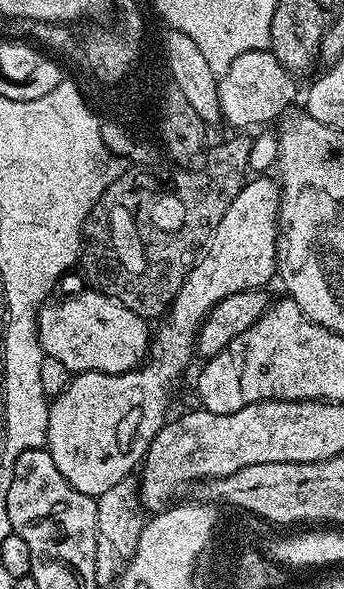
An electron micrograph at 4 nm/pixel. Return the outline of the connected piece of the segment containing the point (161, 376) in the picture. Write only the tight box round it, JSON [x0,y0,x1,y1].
[46,176,280,499]

